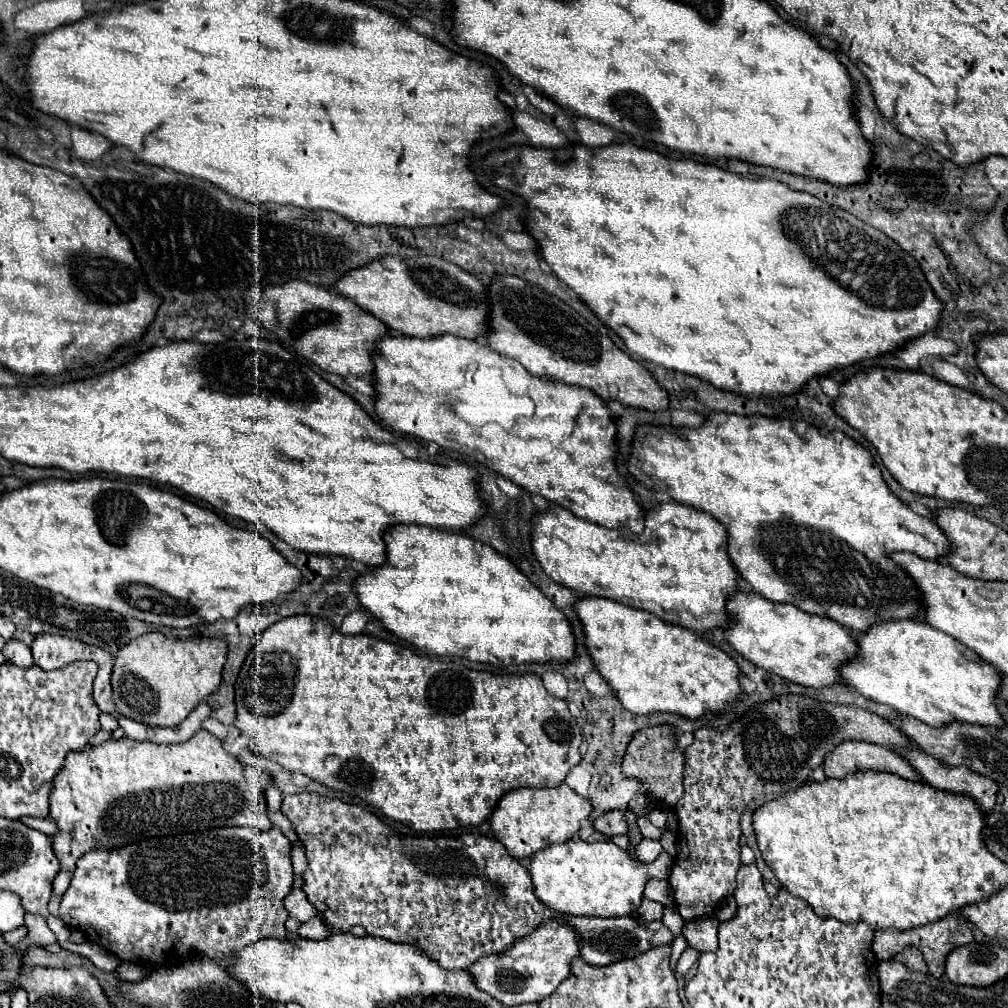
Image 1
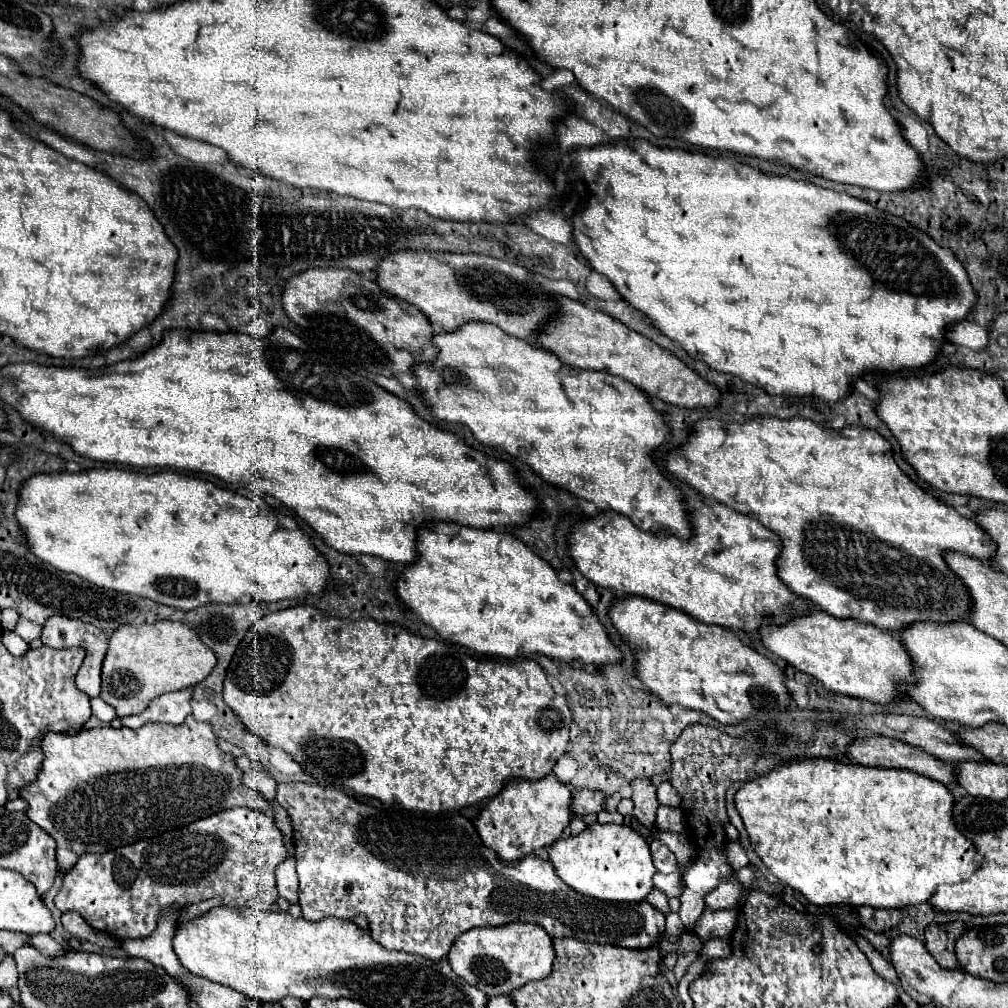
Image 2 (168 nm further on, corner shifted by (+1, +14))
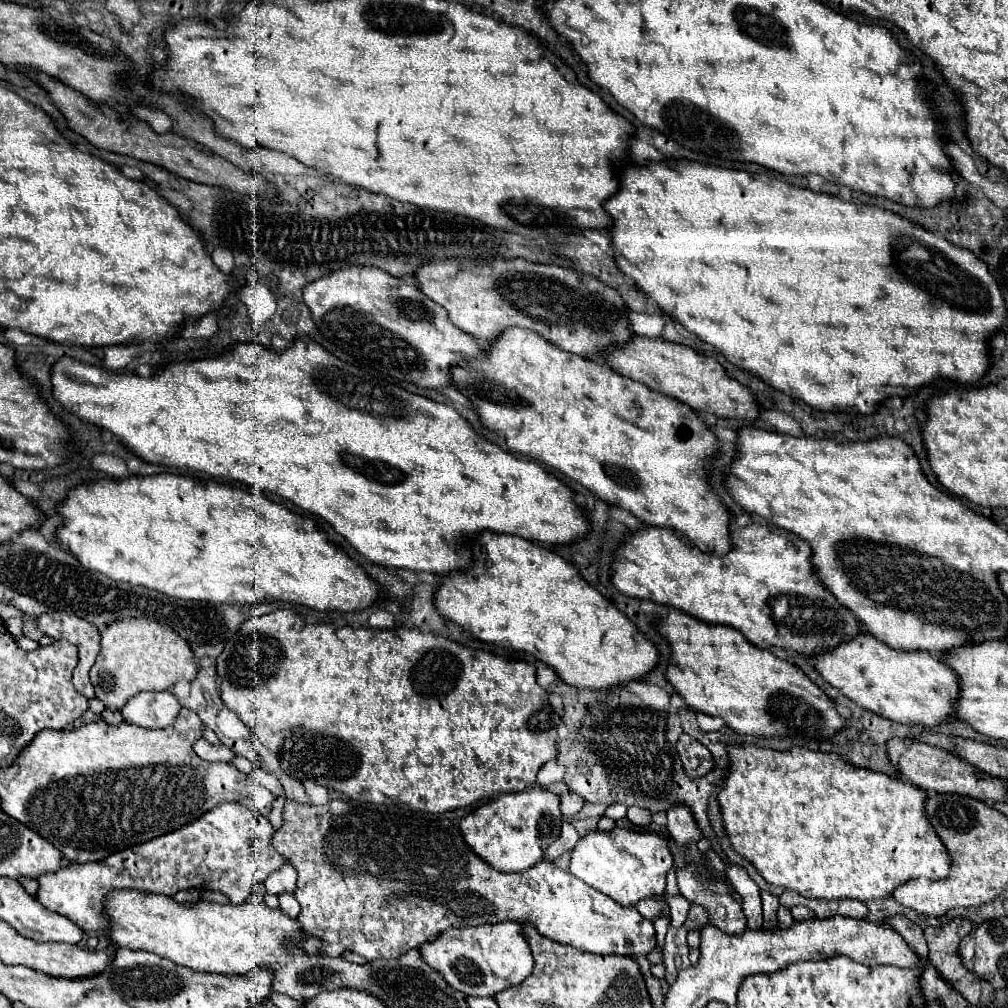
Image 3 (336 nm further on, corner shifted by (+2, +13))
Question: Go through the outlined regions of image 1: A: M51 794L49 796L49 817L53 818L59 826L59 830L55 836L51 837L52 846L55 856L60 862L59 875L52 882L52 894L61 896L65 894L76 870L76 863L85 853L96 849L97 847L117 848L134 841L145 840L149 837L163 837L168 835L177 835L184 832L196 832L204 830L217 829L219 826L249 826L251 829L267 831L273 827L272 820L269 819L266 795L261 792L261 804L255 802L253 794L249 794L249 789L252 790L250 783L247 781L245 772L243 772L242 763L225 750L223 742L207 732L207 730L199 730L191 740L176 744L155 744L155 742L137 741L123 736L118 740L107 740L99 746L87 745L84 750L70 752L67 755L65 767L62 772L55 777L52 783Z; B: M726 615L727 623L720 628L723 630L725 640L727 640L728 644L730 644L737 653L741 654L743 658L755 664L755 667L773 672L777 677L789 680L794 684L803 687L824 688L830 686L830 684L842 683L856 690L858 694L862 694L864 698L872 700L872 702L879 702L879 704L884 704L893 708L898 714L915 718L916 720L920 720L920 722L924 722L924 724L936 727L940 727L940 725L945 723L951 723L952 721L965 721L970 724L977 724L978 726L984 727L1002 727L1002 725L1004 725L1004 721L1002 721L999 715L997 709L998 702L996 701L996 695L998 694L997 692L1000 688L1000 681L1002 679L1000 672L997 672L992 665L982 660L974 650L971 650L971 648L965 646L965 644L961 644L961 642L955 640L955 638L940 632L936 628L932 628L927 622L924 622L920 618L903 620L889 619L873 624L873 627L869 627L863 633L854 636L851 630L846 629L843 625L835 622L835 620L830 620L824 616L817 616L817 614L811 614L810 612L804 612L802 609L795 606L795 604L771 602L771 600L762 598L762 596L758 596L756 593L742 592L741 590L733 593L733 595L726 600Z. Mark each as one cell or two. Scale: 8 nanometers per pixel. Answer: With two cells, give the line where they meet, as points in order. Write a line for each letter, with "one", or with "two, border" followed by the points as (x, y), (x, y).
A: one
B: two, border (854, 636), (853, 639), (856, 645), (854, 653), (836, 668), (840, 682)

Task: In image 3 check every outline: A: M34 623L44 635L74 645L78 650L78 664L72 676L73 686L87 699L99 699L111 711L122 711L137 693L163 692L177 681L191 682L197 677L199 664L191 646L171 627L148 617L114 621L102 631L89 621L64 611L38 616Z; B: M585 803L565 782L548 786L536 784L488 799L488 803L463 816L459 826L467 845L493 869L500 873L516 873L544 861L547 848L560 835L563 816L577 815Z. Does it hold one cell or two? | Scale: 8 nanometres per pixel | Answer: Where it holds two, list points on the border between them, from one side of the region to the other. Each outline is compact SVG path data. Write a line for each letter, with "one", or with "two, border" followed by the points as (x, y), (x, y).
A: two, border (101, 631), (99, 633), (100, 647), (89, 671), (89, 679), (95, 697)
B: two, border (543, 787), (557, 796), (559, 808), (563, 815)

